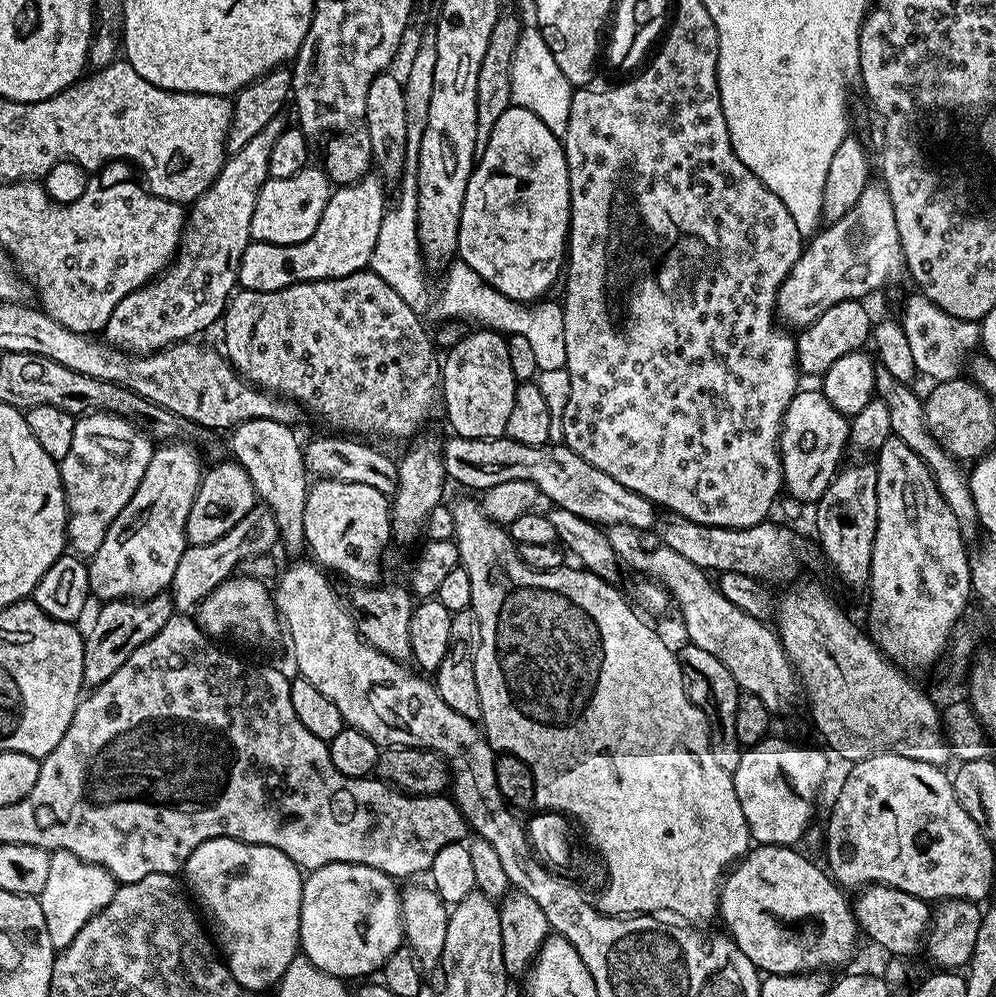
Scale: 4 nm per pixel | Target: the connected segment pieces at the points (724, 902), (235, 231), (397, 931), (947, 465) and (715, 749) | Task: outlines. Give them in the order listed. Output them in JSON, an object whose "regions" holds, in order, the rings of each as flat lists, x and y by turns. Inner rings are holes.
{"regions":[[[782,844,753,847,747,856,740,857,720,886,719,919,724,919,727,935,740,947,742,954,764,974,799,976,802,972,833,970,856,952,858,925,849,897,844,897,845,889,821,865,820,869,796,850]],[[280,118,271,120,262,131,254,134,254,138,250,138,250,142,246,142,246,146,242,146,242,150,231,153,225,159,216,181,194,202,196,212,187,213,184,234,172,263,155,280,126,294,126,298,122,298,118,306,114,306,114,314,110,314,102,333,103,339,109,344,133,354,159,352,172,344,199,337,196,336,199,332,206,331,215,320,217,323,223,317,230,297,238,288,240,259,252,240,250,218,254,218,254,202,258,202,258,190,262,190,264,183,270,179,270,150,277,138,284,133,286,124,282,121]],[[327,864,326,866,322,866,321,868,311,869,303,877,304,889,302,890,302,902,300,903,300,948,302,949,303,955,308,957,308,961,312,963,314,966,318,966,322,969,323,972,329,972,332,976,338,976,341,978,349,978,348,976,364,976,360,978,368,978,371,972,379,973,381,969,383,969,384,963,386,962,386,958,390,958,390,954,394,954,394,950,398,950,405,943,404,938,404,923,402,922,402,918,400,917,400,892,398,891,398,887,396,888,397,881,393,879,393,877,386,875,385,872,379,872,378,870,374,870,370,866,362,866,361,864]],[[877,367,875,395,883,399,886,406,889,407,892,435,902,442,906,442,906,446,910,446,910,450,914,450,914,454,918,454,924,465,932,471,934,482,942,494,946,506,950,506,950,510,954,510,954,518,960,523,961,529,969,530,968,528,972,527,975,529,978,521,974,498,970,494,970,486,968,485,968,472,965,469,960,469,963,468,961,461,950,455,929,434,924,417,924,401,919,395,916,397,908,388,911,387,907,383,896,380,894,374,890,374,890,370]],[[685,643,683,647,684,649,679,649,678,659,684,679,684,689,688,691,688,699,692,701,692,704,698,706,702,714,706,714,710,729,710,754,714,762,722,766,722,770,736,772,742,746,734,730,734,714,738,710,741,689,736,687,734,674,730,674,730,670,726,670,726,666,722,666,722,662,714,658,714,654,709,654,708,651,689,643]]]}

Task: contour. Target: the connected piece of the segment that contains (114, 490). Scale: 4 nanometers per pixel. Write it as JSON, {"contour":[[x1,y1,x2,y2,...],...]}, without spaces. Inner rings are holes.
{"contour":[[92,410,77,419,70,454,59,461,68,510,67,541,77,555,90,558,98,550,109,526,142,482,154,444,147,435,136,432,136,428,133,421,115,412]]}

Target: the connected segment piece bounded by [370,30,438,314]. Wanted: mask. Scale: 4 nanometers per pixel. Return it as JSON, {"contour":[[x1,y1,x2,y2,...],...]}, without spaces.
{"contour":[[428,30,420,36,420,49,412,56,412,65,408,68,408,80,403,81,406,94,406,158,404,175,398,181,400,193,396,196,396,205,389,207,382,218,382,228,378,230,378,242,374,242,374,254,370,271,378,274,382,282,402,297,402,302,415,312,427,313,432,292,428,289,428,280,424,277,426,261,420,253,420,243,416,237,416,211,418,210,418,150,422,146,422,134,426,134,426,118,430,118,430,94,434,94,434,62,438,62,435,31]]}

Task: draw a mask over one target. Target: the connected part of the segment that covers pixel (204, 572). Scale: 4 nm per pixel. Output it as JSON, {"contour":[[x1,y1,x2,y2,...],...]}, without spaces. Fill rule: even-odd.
{"contour":[[257,506,234,526,234,530,226,530,222,538,205,544,188,544,182,558,175,567,170,595,172,607,177,613,188,614,199,608,200,604,215,588,227,580,239,569,243,560,271,553,277,547,280,531,276,525,274,514,267,506]]}

